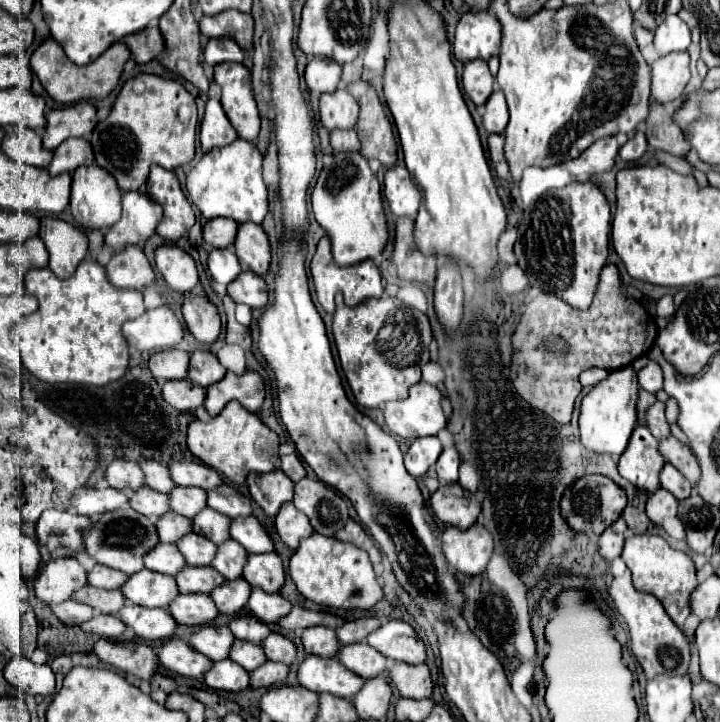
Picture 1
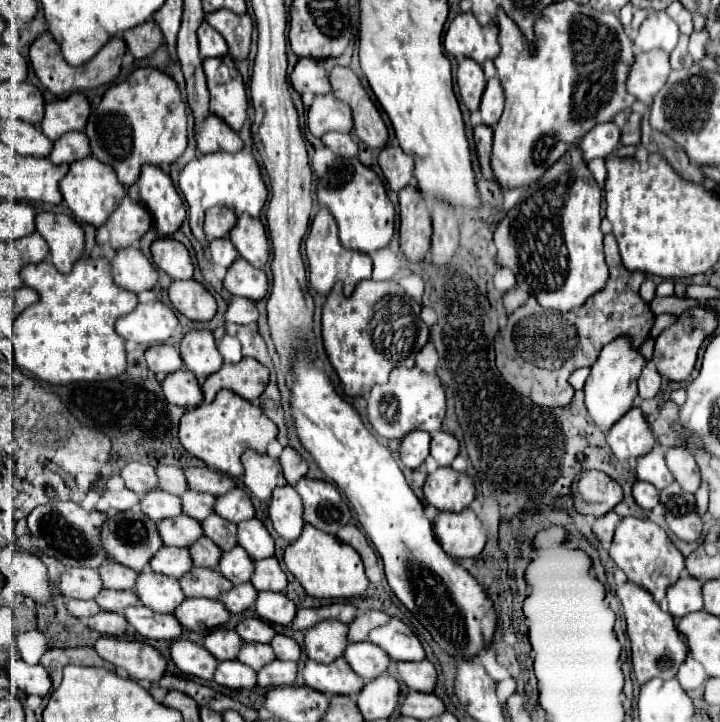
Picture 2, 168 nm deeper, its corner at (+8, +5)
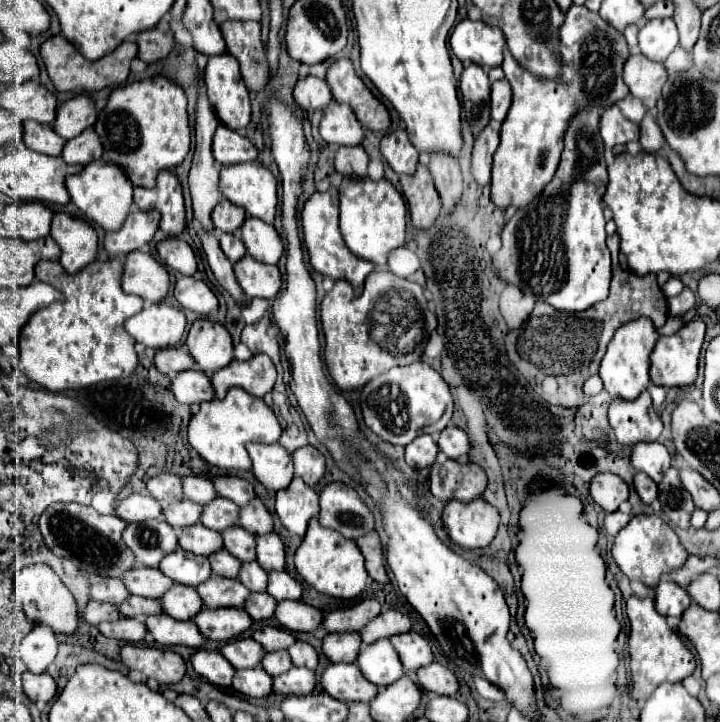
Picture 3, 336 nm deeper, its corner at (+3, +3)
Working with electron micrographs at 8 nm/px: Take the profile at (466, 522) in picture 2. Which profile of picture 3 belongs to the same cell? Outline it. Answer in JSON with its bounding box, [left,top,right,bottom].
[443,497,499,549]

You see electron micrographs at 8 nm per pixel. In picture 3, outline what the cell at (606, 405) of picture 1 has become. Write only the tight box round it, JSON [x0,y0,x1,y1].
[599,319,659,401]

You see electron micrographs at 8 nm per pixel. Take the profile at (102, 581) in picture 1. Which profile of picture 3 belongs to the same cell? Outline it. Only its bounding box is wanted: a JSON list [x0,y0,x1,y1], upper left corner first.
[121,567,173,599]

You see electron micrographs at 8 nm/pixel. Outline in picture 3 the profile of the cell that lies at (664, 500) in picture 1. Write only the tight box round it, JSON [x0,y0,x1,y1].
[635,473,657,505]

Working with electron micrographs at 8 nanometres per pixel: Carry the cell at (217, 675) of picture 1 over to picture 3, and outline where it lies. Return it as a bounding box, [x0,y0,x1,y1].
[233,667,271,697]

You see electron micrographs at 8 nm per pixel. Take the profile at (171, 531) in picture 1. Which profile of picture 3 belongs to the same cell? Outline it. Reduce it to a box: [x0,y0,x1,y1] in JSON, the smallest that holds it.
[179,523,223,557]

